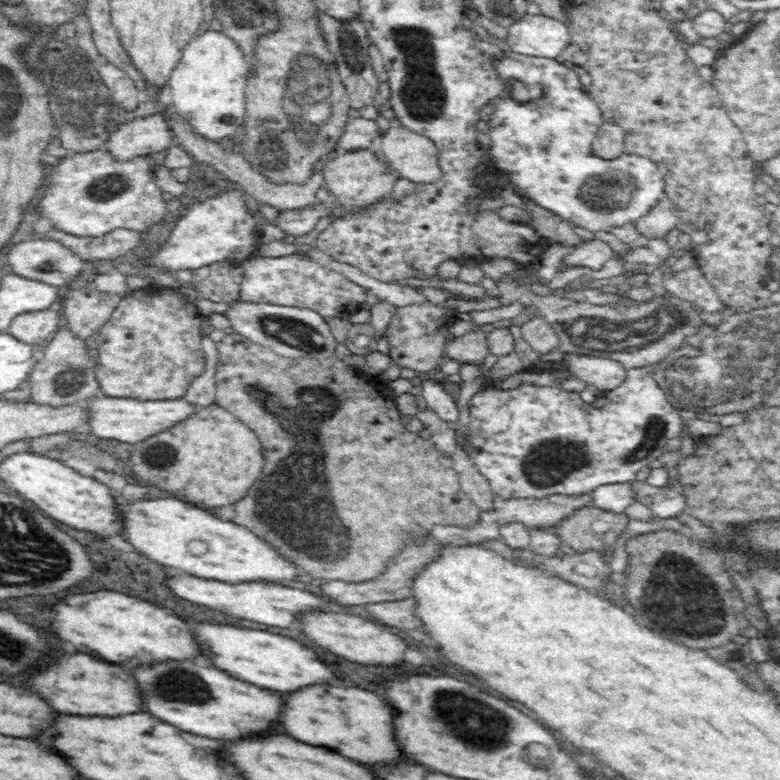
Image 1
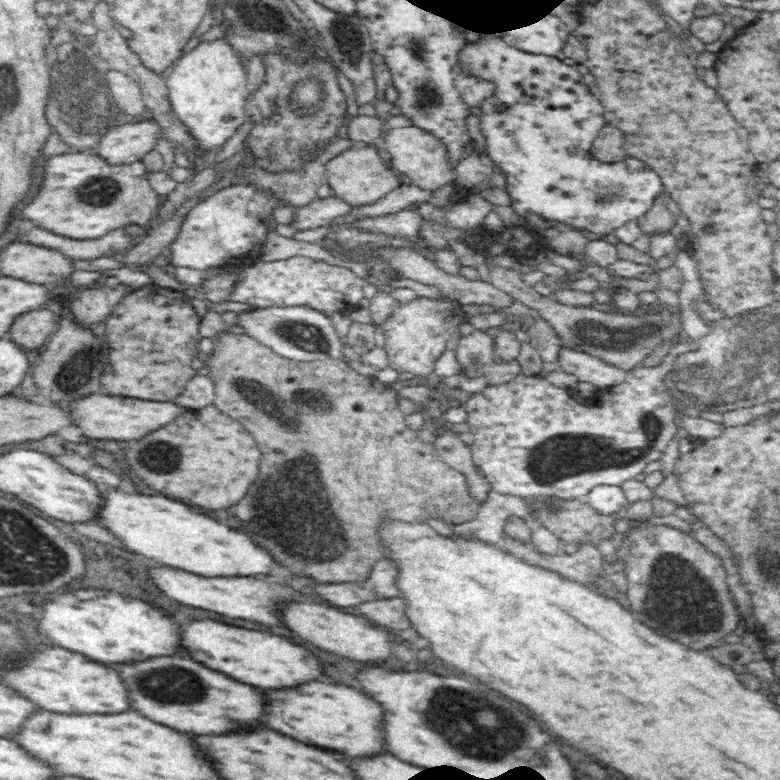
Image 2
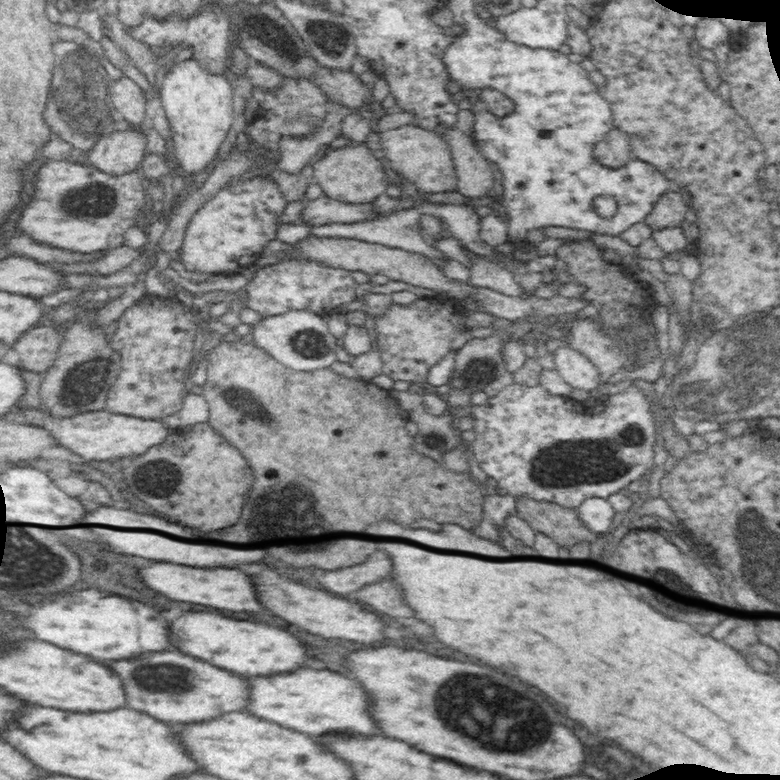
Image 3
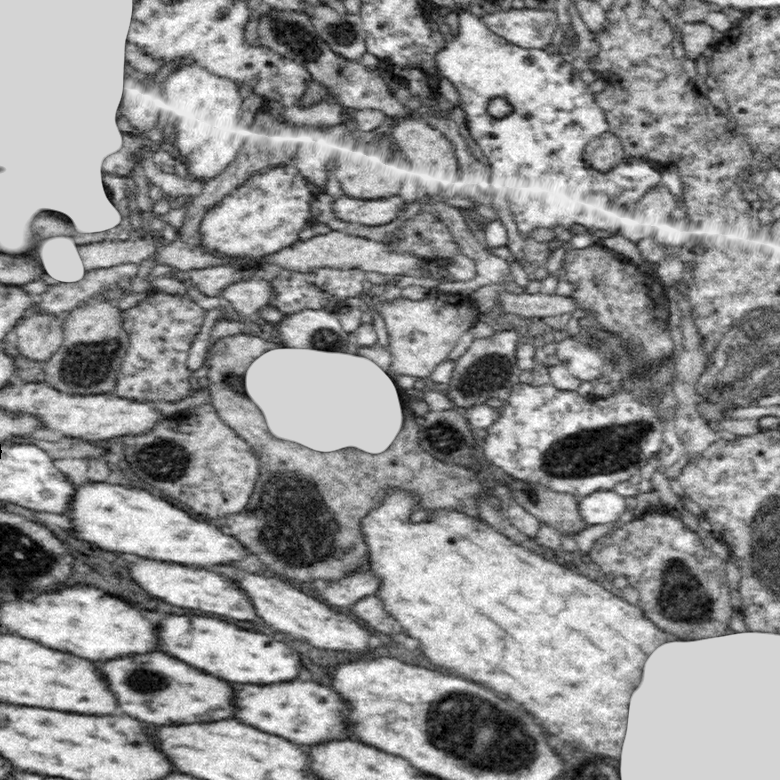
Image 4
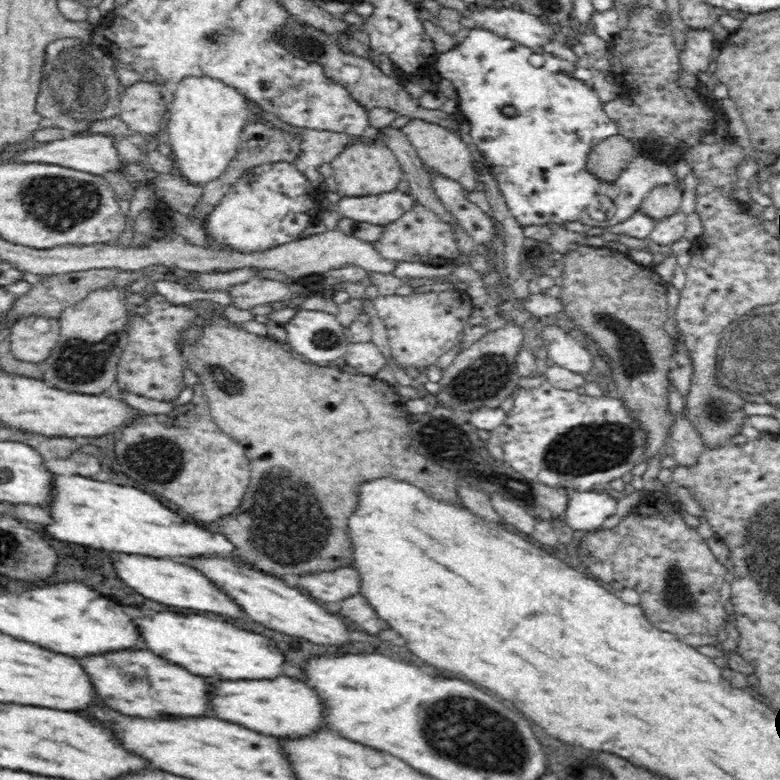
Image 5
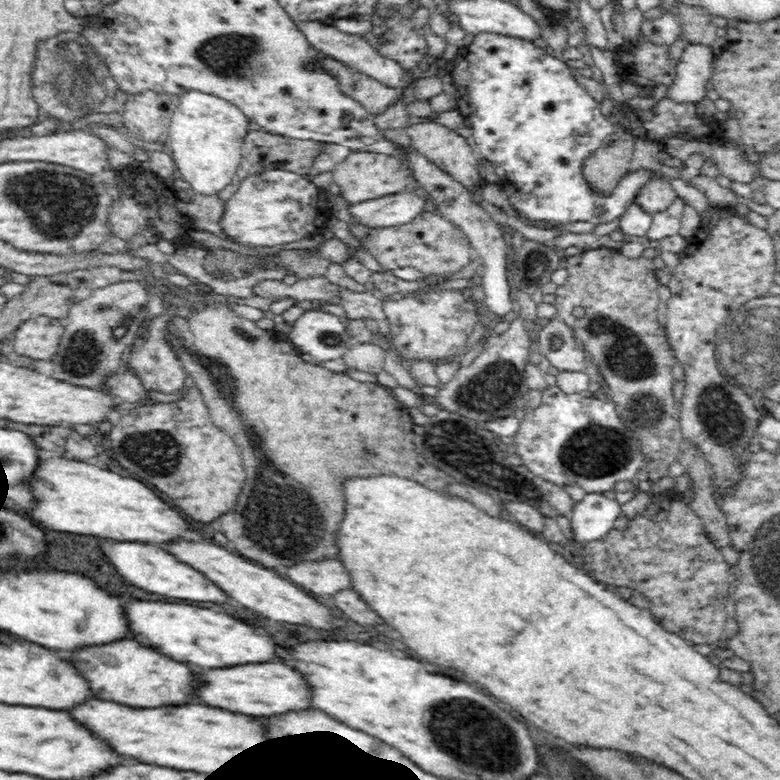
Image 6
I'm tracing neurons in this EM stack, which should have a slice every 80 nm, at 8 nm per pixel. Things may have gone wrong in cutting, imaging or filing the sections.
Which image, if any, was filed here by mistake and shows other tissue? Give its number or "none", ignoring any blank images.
none

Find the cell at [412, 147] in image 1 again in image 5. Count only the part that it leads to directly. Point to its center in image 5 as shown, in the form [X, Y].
[441, 150]

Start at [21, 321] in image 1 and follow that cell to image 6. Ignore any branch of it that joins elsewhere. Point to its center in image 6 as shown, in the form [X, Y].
[39, 339]

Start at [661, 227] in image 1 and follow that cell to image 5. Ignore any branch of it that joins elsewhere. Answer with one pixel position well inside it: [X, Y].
[662, 201]

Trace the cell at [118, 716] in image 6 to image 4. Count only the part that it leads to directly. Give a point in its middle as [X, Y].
[226, 753]

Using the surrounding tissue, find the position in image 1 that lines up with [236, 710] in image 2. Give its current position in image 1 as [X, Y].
[236, 710]

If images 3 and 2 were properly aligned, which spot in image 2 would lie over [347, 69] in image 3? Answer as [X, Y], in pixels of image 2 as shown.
[363, 67]

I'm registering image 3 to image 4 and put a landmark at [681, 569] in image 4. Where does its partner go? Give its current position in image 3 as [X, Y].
[673, 582]

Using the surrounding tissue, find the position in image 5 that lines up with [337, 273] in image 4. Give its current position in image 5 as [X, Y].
[332, 272]

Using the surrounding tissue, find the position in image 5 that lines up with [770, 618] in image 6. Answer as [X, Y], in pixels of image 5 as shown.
[767, 616]

